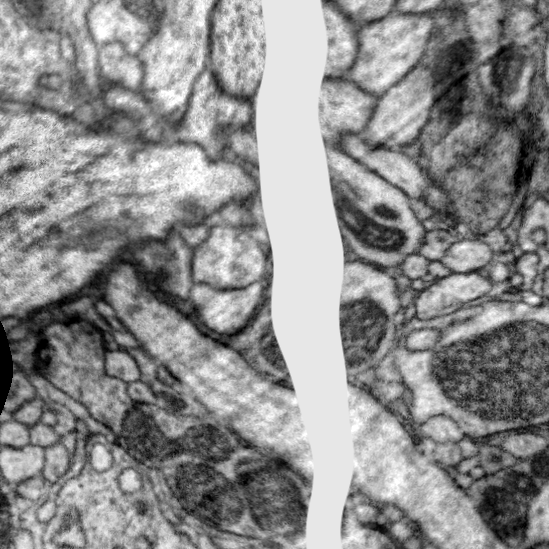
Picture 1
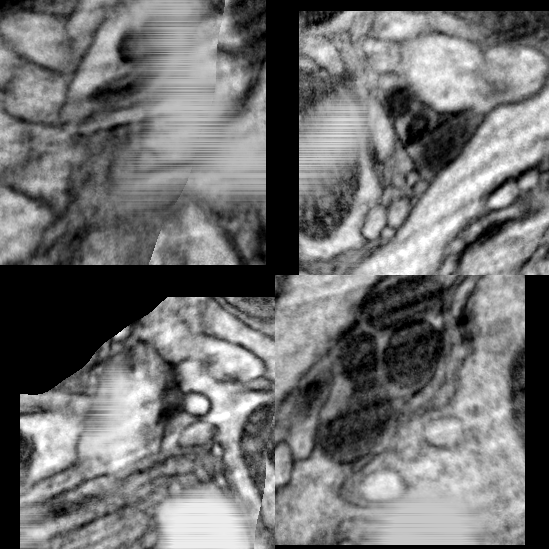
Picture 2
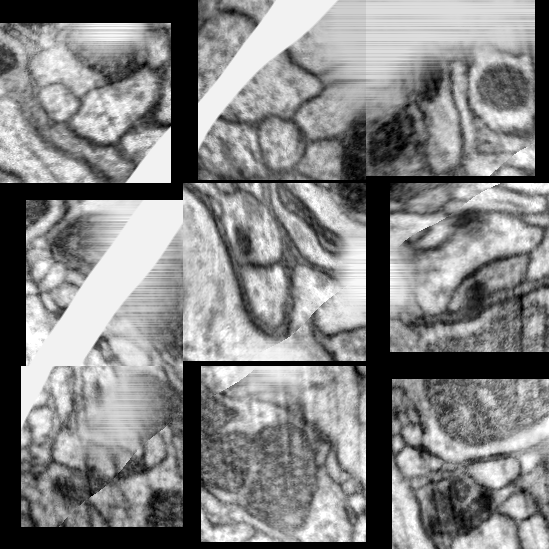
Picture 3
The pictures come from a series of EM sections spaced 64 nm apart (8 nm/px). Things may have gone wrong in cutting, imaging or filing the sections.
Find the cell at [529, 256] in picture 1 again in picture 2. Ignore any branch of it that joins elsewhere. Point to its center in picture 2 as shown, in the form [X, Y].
[205, 459]

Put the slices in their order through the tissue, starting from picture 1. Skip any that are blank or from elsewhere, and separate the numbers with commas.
1, 2, 3

